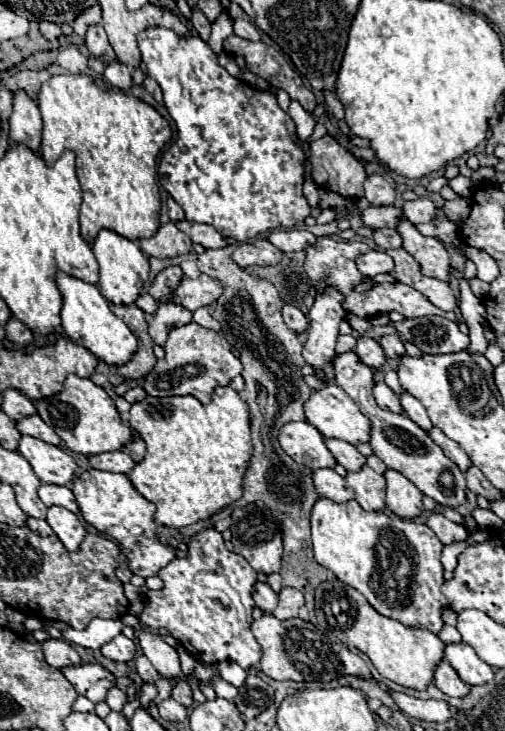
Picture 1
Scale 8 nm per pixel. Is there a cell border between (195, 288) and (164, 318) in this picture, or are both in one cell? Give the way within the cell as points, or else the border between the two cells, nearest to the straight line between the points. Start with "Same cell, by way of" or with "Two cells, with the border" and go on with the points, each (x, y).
Two cells, with the border (158, 306), (168, 305), (169, 303), (172, 303), (175, 305), (180, 305), (180, 308), (185, 308), (188, 312), (194, 313)

